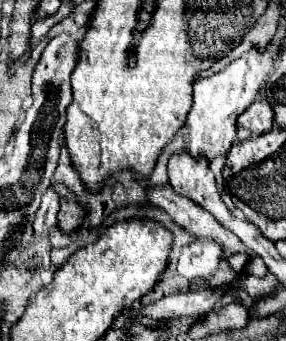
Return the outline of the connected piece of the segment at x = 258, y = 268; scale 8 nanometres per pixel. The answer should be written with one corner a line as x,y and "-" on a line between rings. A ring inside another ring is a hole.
253,256
253,258
249,260
249,264
247,264
247,272
253,274
253,276
265,276
267,266
265,266
265,262
263,262
259,256

